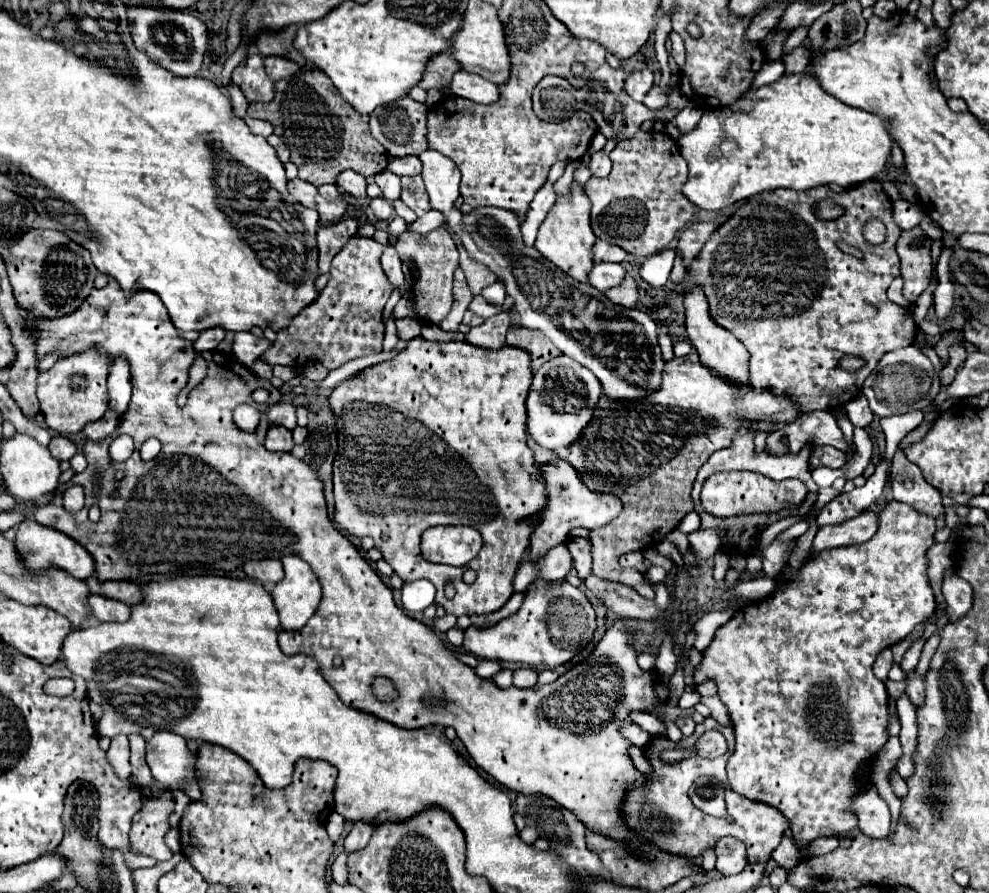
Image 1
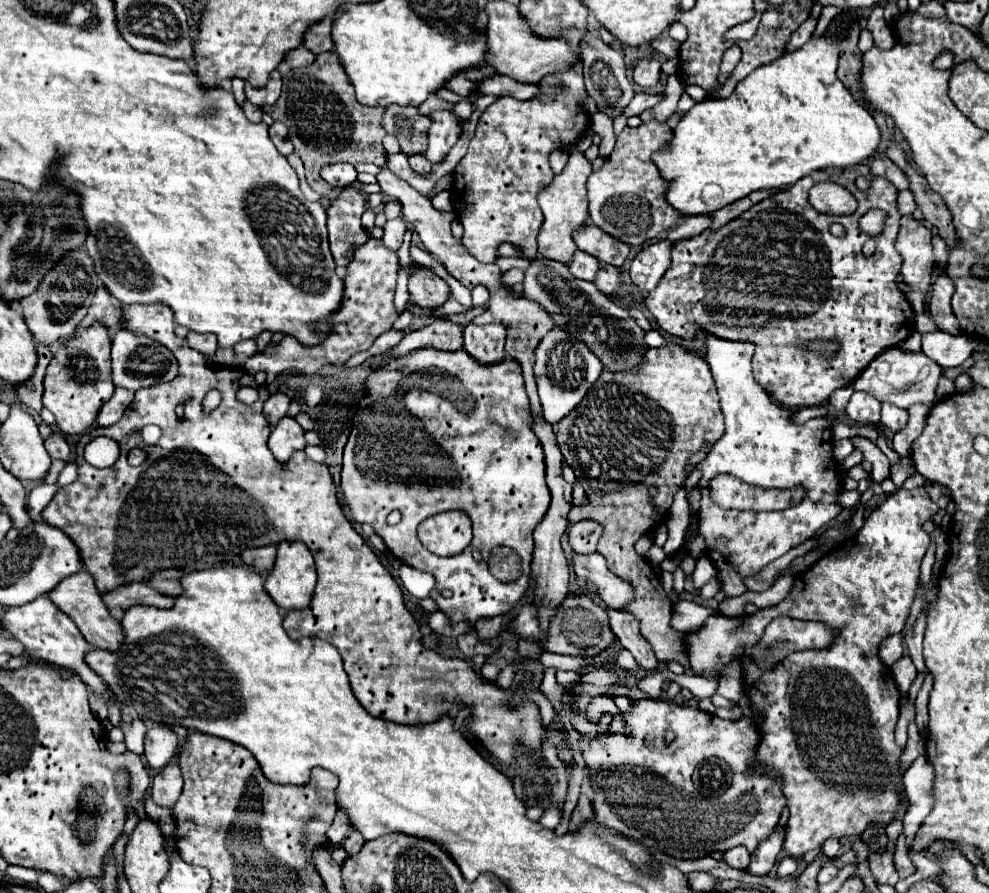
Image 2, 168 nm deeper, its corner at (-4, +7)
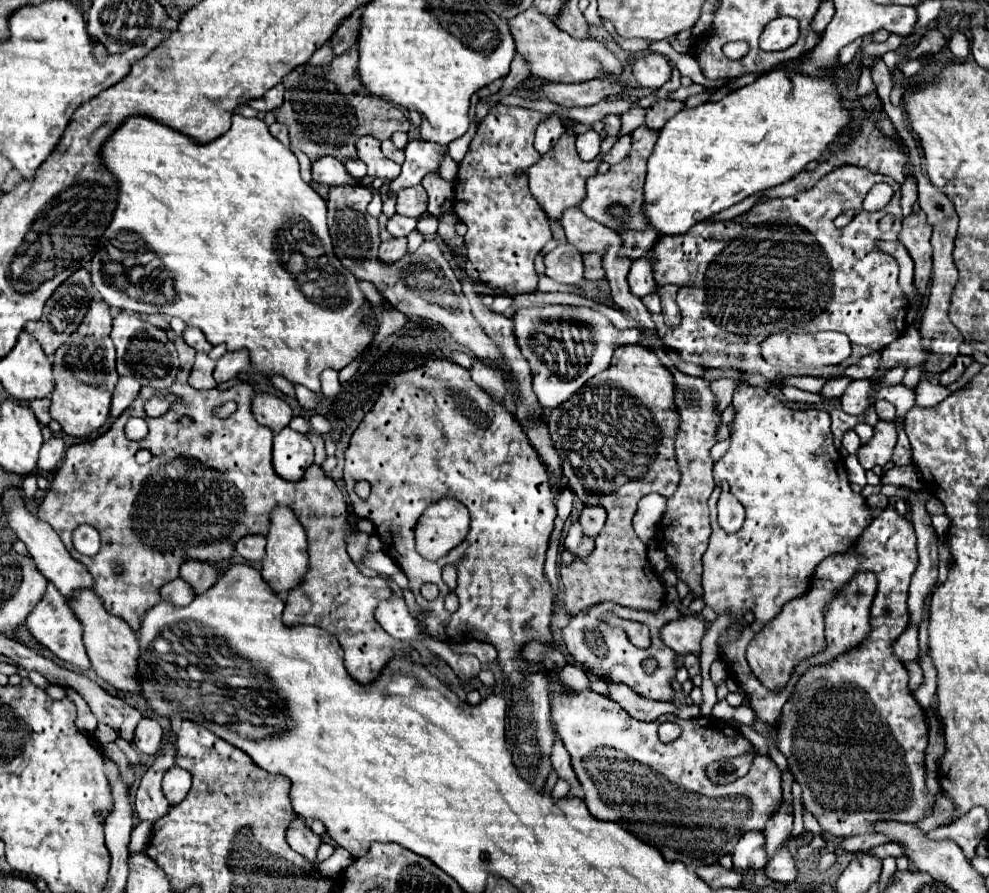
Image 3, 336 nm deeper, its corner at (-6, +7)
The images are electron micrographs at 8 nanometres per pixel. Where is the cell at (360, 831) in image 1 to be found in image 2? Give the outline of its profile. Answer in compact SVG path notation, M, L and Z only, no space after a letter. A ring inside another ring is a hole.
M357 829L343 841L343 847L345 847L345 851L349 853L349 855L355 855L361 847L363 847L363 843L365 843L365 839L361 839L361 835L357 833Z

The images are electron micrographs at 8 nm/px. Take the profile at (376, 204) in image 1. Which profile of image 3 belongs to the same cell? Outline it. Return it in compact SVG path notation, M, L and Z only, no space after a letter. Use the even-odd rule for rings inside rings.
M423 185L401 189L397 193L397 213L405 217L421 217L427 211L427 191Z

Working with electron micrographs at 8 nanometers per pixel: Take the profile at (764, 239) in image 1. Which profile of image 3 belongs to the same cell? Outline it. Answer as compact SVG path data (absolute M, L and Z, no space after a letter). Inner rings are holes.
M845 165L815 183L815 187L797 193L785 199L765 199L759 201L749 213L741 215L733 221L715 221L715 223L699 223L695 229L685 233L683 237L661 237L651 249L655 283L677 285L677 305L681 309L681 323L669 329L661 315L659 295L649 293L643 297L651 319L655 321L657 333L667 349L673 349L683 361L689 361L691 355L697 357L719 357L729 361L745 361L755 363L755 367L745 369L745 373L759 373L763 377L777 377L775 367L765 367L765 361L759 353L761 341L779 331L787 333L819 333L819 331L839 331L845 333L851 341L851 357L859 359L875 351L883 351L895 339L899 339L907 329L907 309L909 301L903 289L897 283L899 267L897 261L881 253L875 243L877 241L897 241L901 231L901 189L899 183L887 175L871 173L863 167ZM875 183L889 183L895 191L893 199L875 213L865 211L863 199ZM855 209L857 217L843 229L833 225L833 219L847 211ZM885 215L893 215L891 231L881 231L879 221Z

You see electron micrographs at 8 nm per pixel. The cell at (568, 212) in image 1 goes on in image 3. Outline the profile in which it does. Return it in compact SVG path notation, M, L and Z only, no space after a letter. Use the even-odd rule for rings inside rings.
M565 123L565 131L561 135L561 139L557 141L557 145L545 153L541 157L539 163L535 163L533 167L527 169L527 175L529 175L529 189L531 189L531 195L537 199L537 203L545 209L545 213L559 221L561 219L561 213L563 209L567 207L577 207L583 199L585 199L585 181L597 173L597 165L601 163L599 159L595 161L581 161L577 157L577 151L575 151L575 137L577 133L573 131L571 123Z

